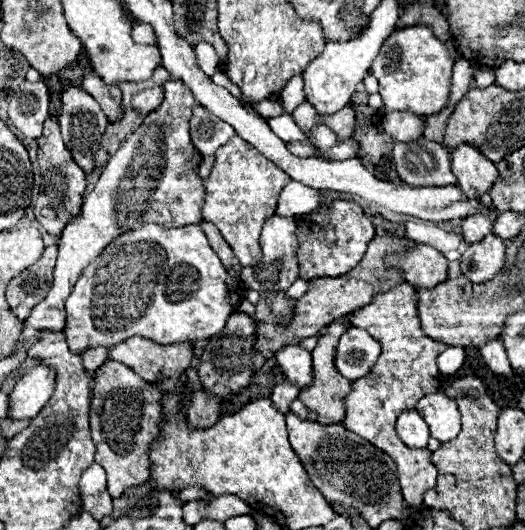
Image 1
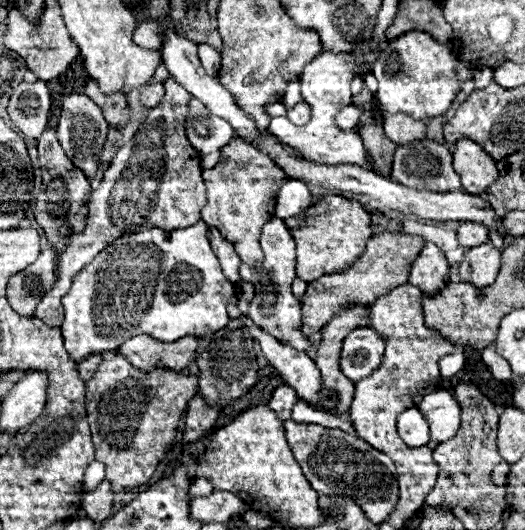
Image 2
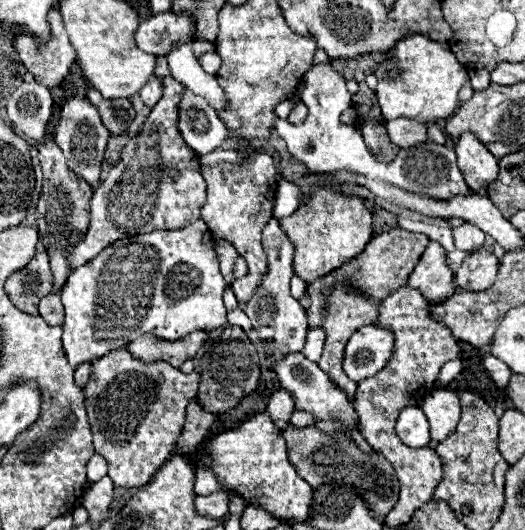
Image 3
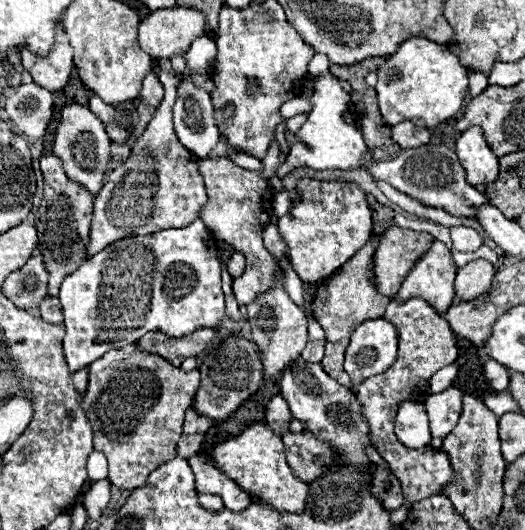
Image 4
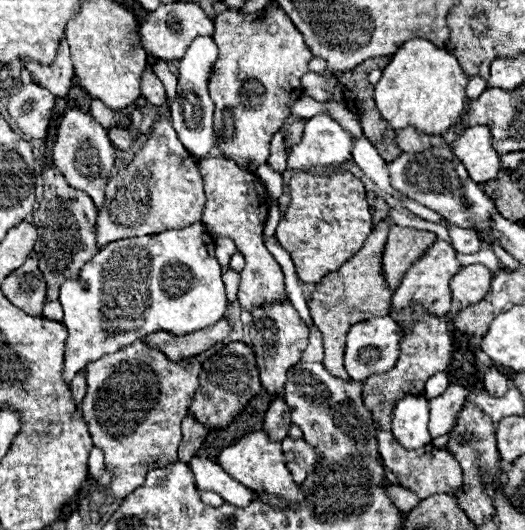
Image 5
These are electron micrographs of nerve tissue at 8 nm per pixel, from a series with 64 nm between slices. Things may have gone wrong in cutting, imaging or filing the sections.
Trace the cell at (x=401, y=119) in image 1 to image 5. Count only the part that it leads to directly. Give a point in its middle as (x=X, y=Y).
(x=410, y=141)

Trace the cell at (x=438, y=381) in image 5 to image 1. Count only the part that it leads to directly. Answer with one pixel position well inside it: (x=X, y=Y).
(x=451, y=361)

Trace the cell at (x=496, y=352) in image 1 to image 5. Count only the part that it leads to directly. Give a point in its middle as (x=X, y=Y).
(x=496, y=383)

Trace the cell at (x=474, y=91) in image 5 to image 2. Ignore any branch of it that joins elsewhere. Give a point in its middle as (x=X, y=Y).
(x=483, y=77)

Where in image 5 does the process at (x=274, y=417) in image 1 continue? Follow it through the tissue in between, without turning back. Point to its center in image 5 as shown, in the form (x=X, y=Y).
(x=255, y=461)

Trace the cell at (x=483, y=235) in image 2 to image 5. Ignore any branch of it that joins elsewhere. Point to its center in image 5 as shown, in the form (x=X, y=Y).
(x=465, y=242)

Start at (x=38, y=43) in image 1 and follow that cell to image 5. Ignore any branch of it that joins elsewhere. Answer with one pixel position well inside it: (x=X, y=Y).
(x=58, y=78)

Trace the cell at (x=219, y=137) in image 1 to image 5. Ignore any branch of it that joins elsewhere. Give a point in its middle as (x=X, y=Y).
(x=192, y=114)

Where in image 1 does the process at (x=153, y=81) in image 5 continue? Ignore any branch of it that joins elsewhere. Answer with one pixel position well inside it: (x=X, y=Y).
(x=148, y=100)

